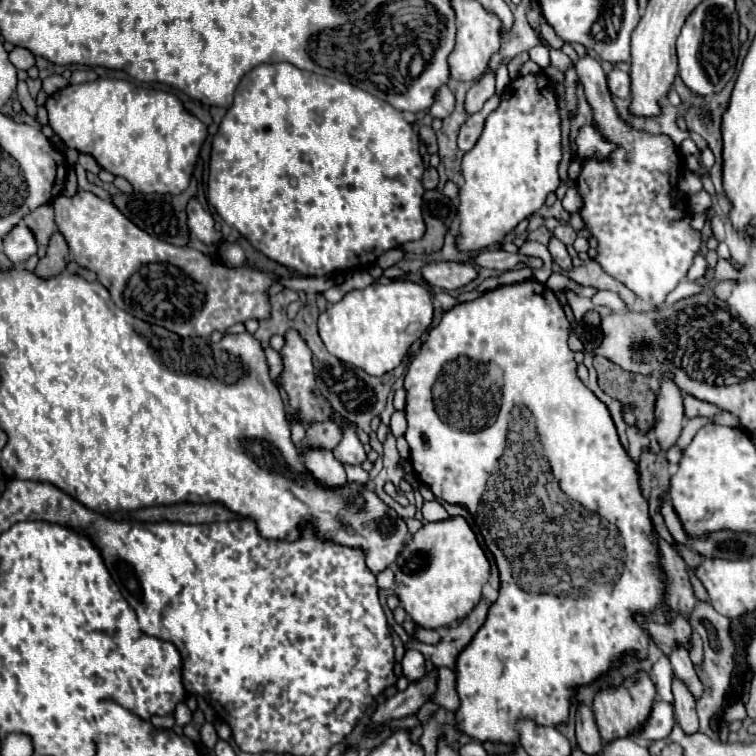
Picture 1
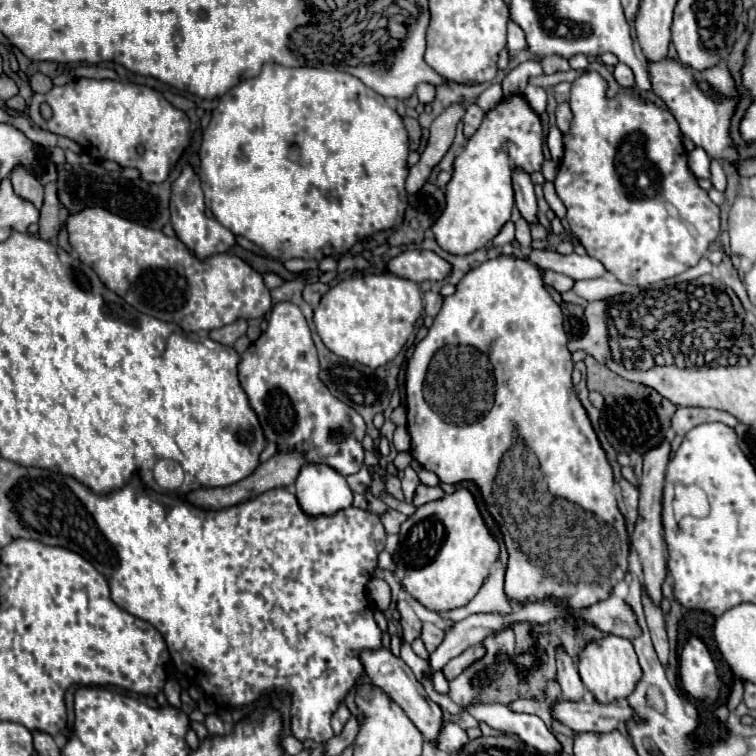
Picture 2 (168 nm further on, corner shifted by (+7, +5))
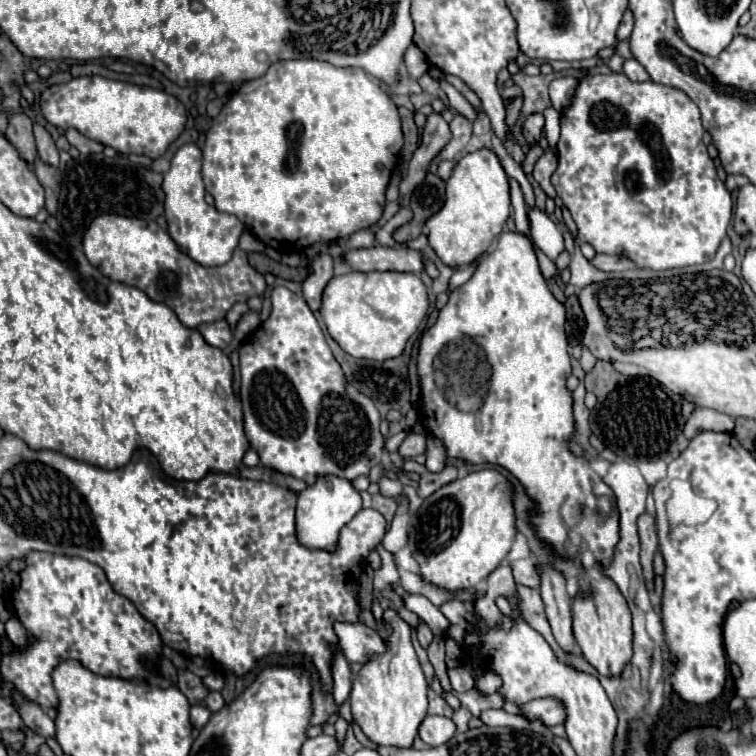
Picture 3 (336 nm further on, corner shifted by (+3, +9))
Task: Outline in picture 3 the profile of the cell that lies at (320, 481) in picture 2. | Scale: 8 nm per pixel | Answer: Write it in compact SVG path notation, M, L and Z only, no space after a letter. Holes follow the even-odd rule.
M316 477L312 485L298 493L296 505L296 531L302 545L310 549L332 551L338 541L338 531L362 509L362 497L348 479L342 477Z

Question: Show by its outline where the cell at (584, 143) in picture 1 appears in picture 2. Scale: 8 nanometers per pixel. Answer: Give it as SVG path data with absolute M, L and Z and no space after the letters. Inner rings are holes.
M560 103L560 105L556 107L556 125L558 125L558 129L560 129L562 133L568 131L570 119L572 119L572 113L570 113L568 103Z

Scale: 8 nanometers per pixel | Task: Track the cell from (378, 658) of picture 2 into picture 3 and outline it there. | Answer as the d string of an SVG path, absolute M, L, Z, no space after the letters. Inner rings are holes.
M336 623L334 629L350 663L364 665L372 653L384 653L384 639L364 623Z

